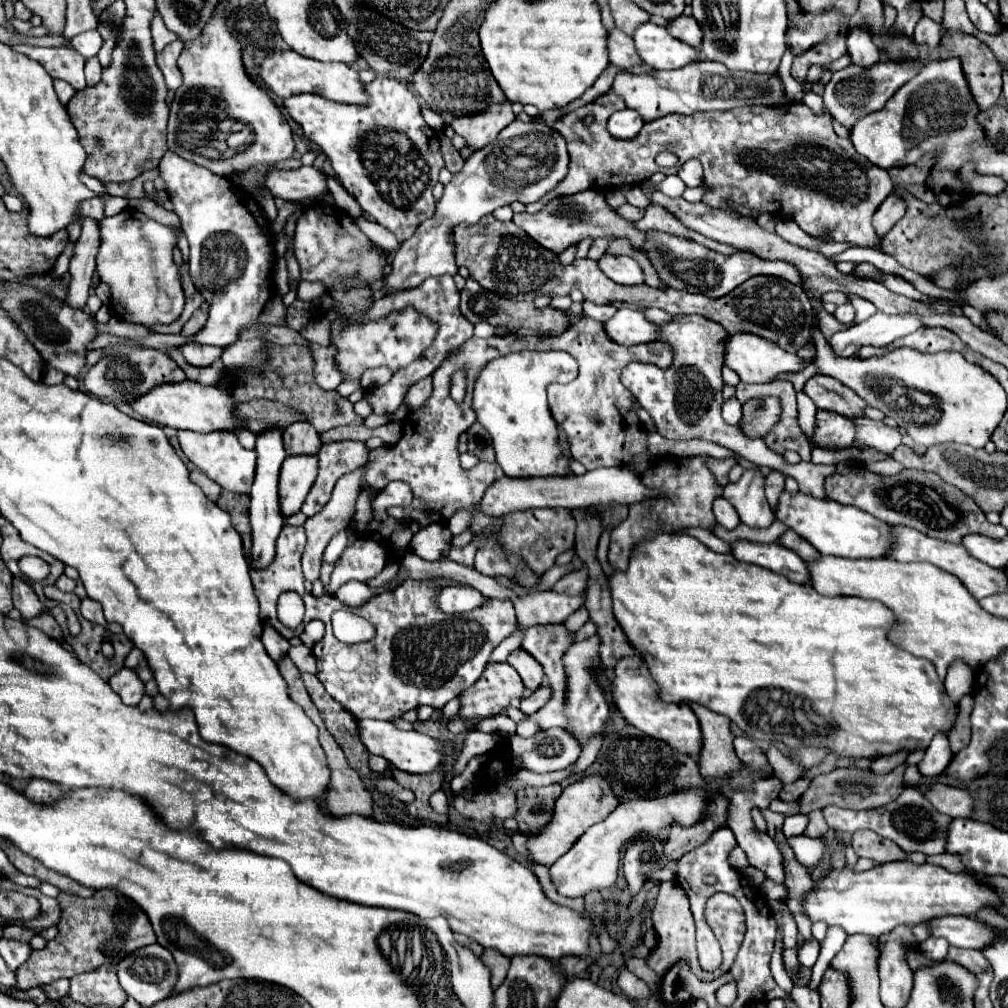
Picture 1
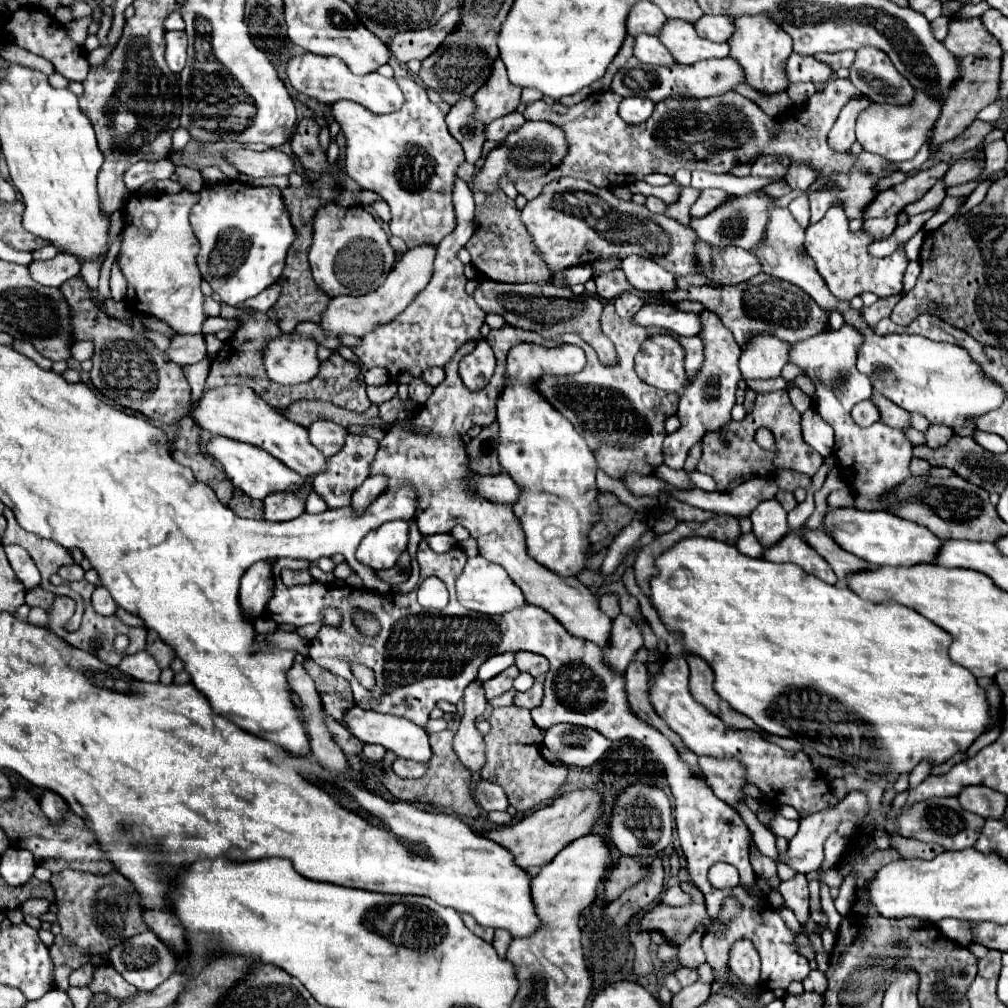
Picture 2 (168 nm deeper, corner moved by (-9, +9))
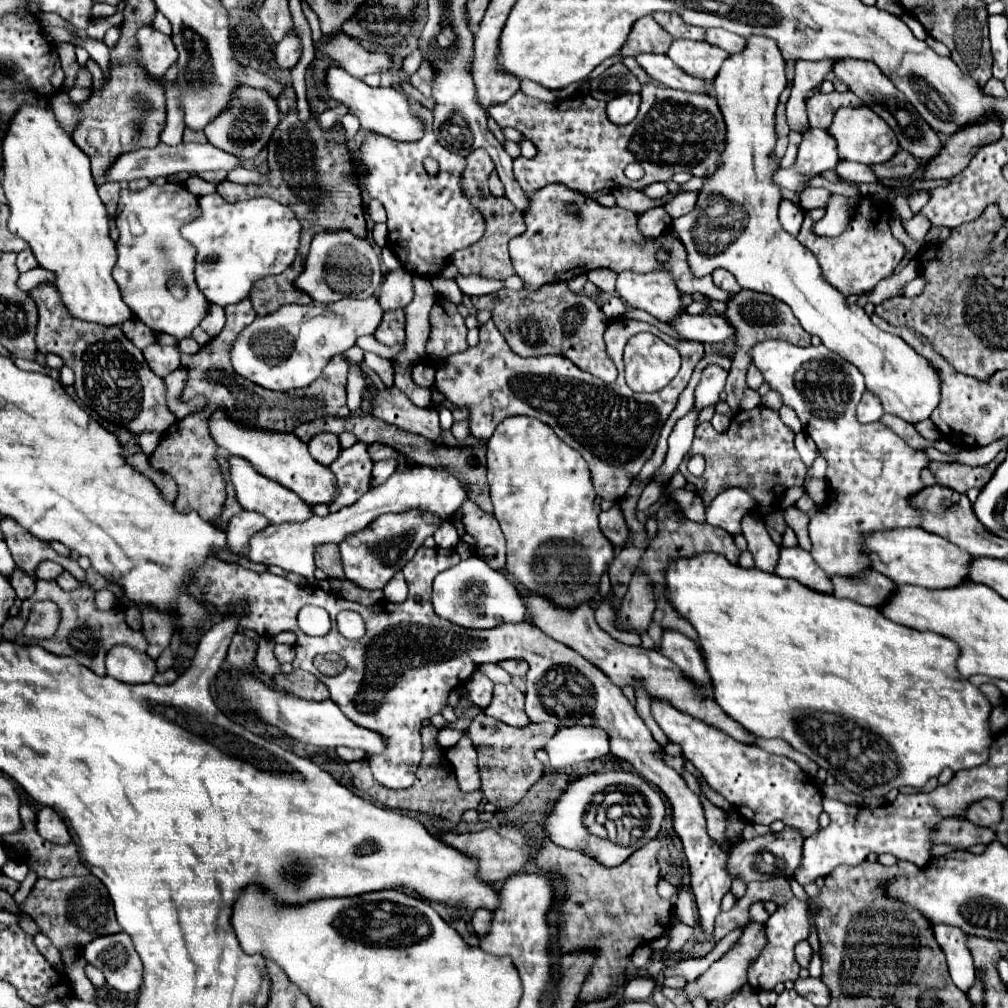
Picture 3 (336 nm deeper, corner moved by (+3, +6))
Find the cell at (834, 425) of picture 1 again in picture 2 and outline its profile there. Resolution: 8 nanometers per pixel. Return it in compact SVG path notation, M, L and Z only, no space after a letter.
M865 400L865 402L857 404L851 414L853 414L853 420L855 420L859 426L863 426L863 428L875 424L875 422L881 418L881 414L879 414L877 406L873 404L873 400Z

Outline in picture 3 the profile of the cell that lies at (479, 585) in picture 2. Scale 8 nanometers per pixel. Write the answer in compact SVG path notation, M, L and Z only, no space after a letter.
M479 557L461 561L459 565L435 577L433 607L441 617L449 619L451 623L457 623L461 627L471 627L471 629L489 629L505 621L517 623L525 619L525 605L521 603L517 589L499 571L493 571Z

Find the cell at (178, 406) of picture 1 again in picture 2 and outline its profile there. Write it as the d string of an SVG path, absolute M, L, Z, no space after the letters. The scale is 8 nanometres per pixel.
M227 384L221 388L205 390L201 400L197 404L191 404L189 416L193 416L193 420L201 428L209 430L213 436L225 436L225 438L239 440L239 442L245 442L269 452L271 456L281 460L287 468L303 476L309 484L313 482L317 474L327 470L327 462L325 462L327 458L309 442L307 430L287 420L275 408L269 408L269 404L265 404L257 394L249 392L249 388L245 386Z

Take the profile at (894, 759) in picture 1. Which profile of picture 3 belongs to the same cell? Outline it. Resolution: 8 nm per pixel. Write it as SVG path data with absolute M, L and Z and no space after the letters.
M785 827L779 833L771 833L771 835L763 835L763 837L755 837L751 841L741 839L727 861L727 871L731 875L739 875L745 883L751 881L769 881L773 877L791 877L793 871L799 867L801 863L801 847L803 847L805 837L793 829L793 827Z

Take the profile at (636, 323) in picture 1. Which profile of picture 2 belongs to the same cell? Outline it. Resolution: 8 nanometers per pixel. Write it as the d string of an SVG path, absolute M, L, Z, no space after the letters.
M651 302L645 304L635 316L637 324L645 326L659 326L667 332L675 332L679 336L697 336L703 330L701 318L691 312L681 312L669 302Z

